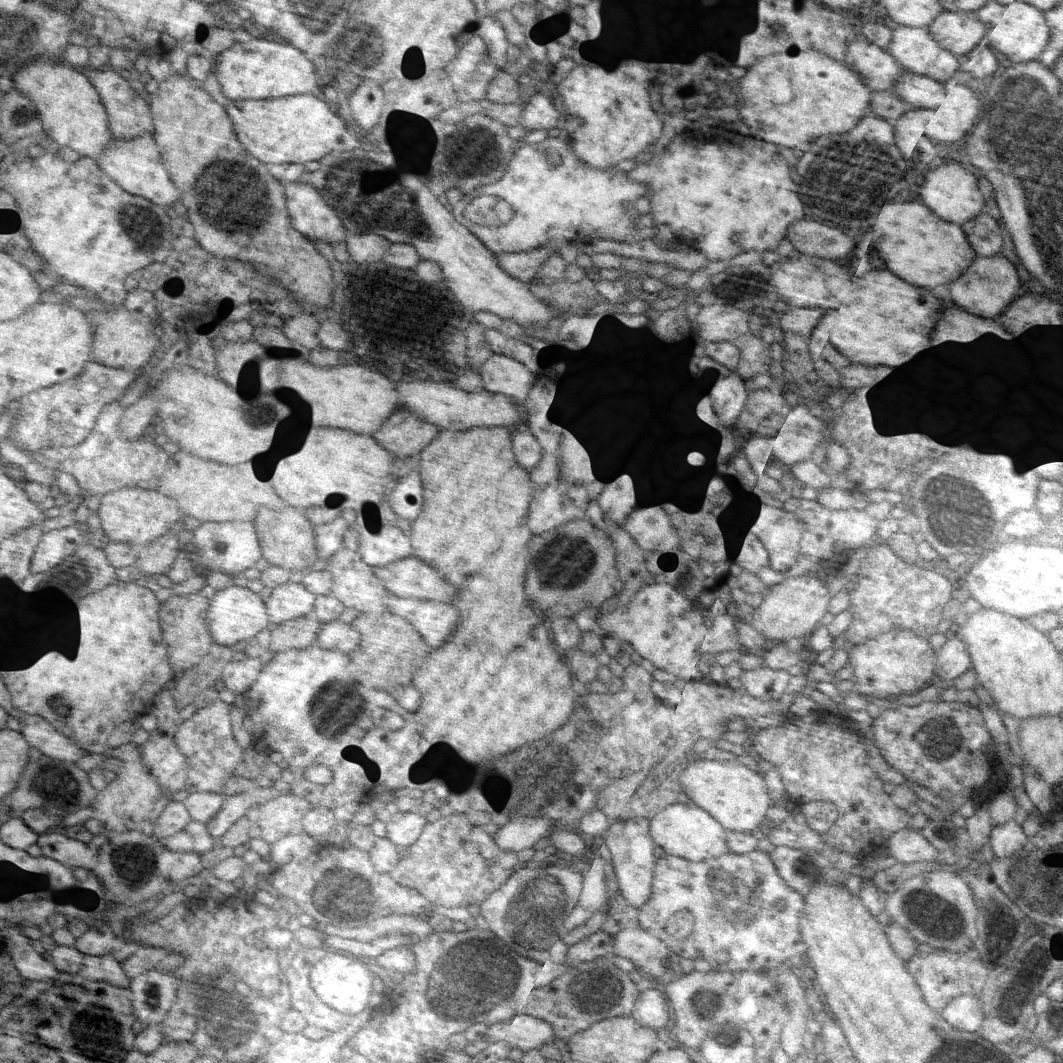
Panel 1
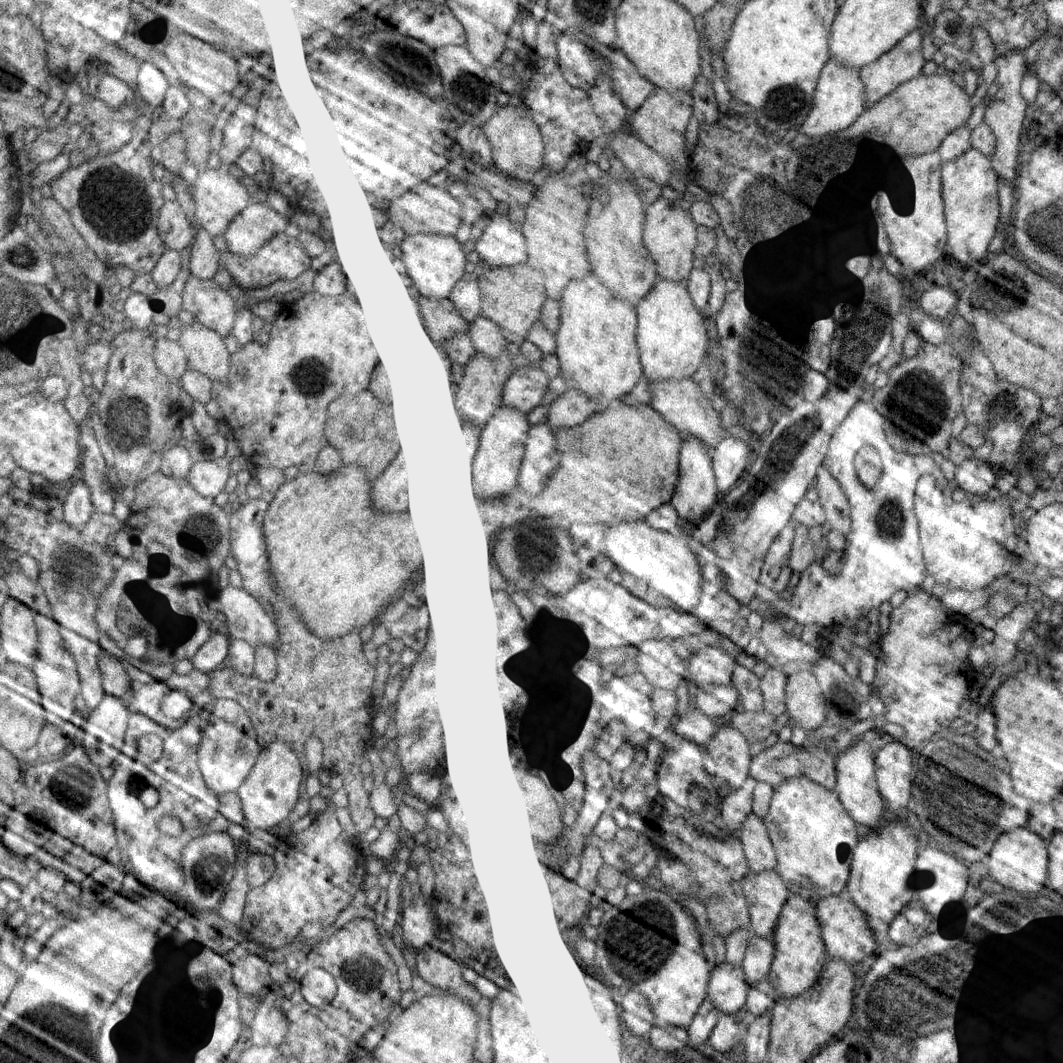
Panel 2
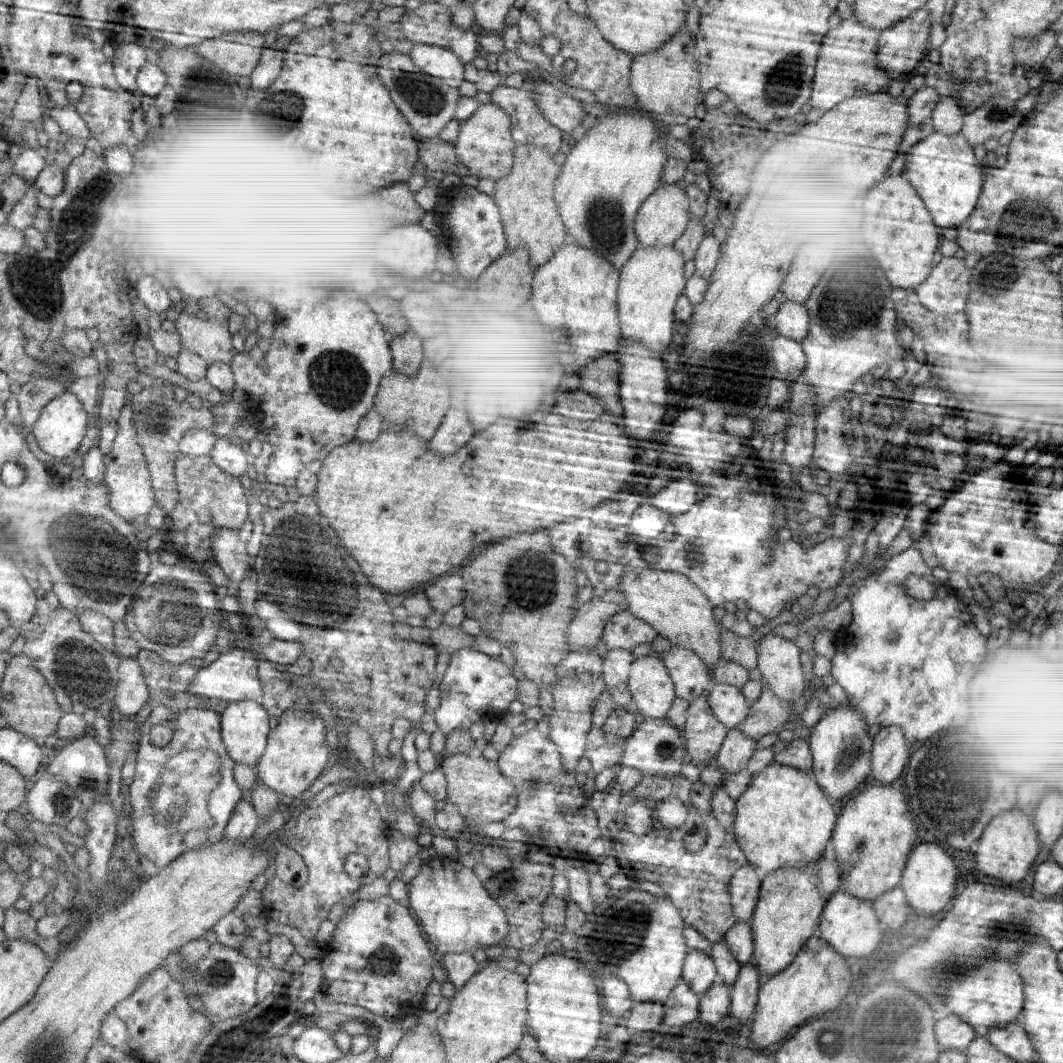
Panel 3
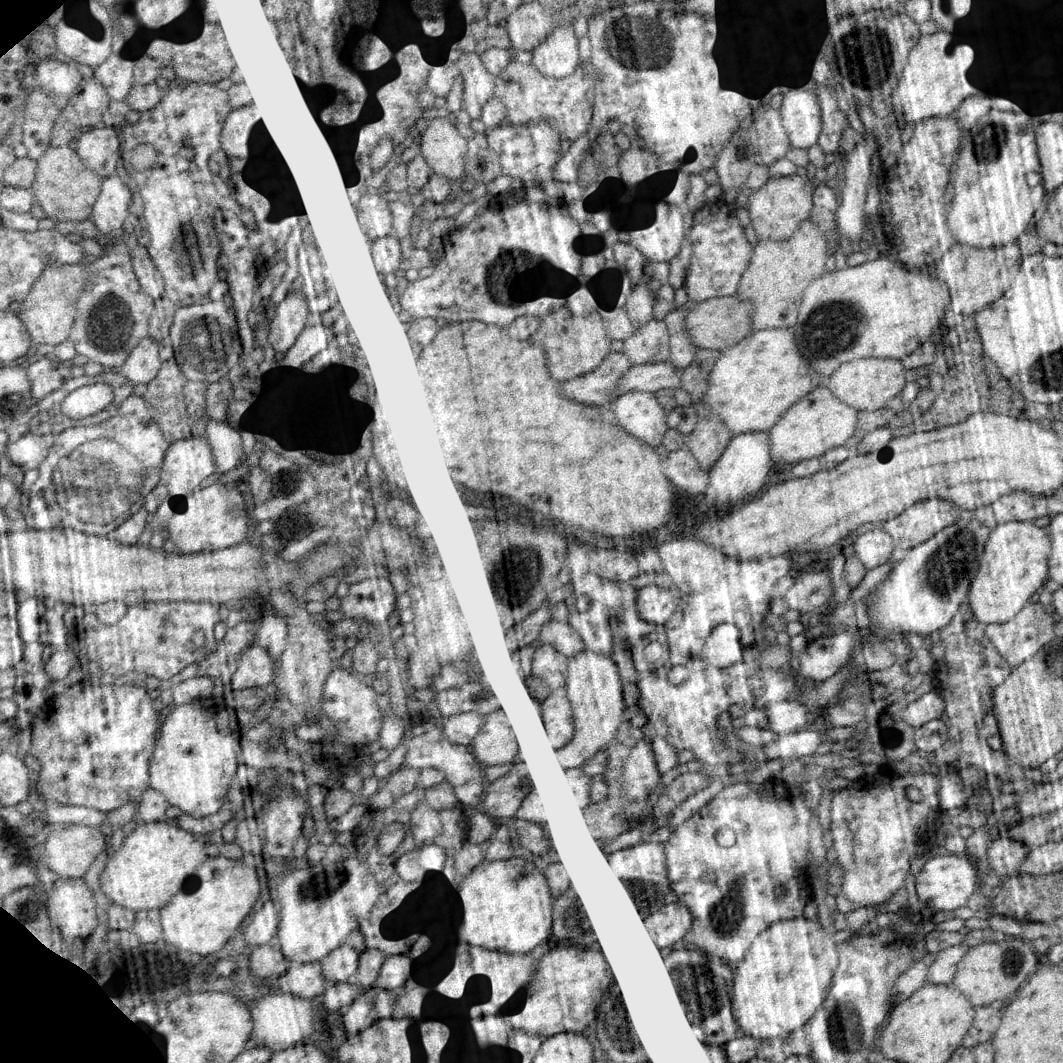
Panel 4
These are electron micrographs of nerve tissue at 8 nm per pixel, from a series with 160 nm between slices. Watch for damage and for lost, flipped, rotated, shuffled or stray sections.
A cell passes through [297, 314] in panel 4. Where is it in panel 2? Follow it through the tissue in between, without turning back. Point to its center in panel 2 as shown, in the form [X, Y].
[246, 619]

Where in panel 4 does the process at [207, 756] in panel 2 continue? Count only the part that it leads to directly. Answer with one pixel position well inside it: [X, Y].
[187, 464]

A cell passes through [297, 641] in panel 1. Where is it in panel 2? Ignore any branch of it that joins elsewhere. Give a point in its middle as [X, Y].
[442, 320]

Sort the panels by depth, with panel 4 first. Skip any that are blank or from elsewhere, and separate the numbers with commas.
4, 3, 1, 2

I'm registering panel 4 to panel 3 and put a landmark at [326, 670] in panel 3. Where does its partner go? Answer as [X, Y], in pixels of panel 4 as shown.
[277, 493]

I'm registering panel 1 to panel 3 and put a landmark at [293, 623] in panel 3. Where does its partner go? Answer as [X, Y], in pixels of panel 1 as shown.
[572, 796]

